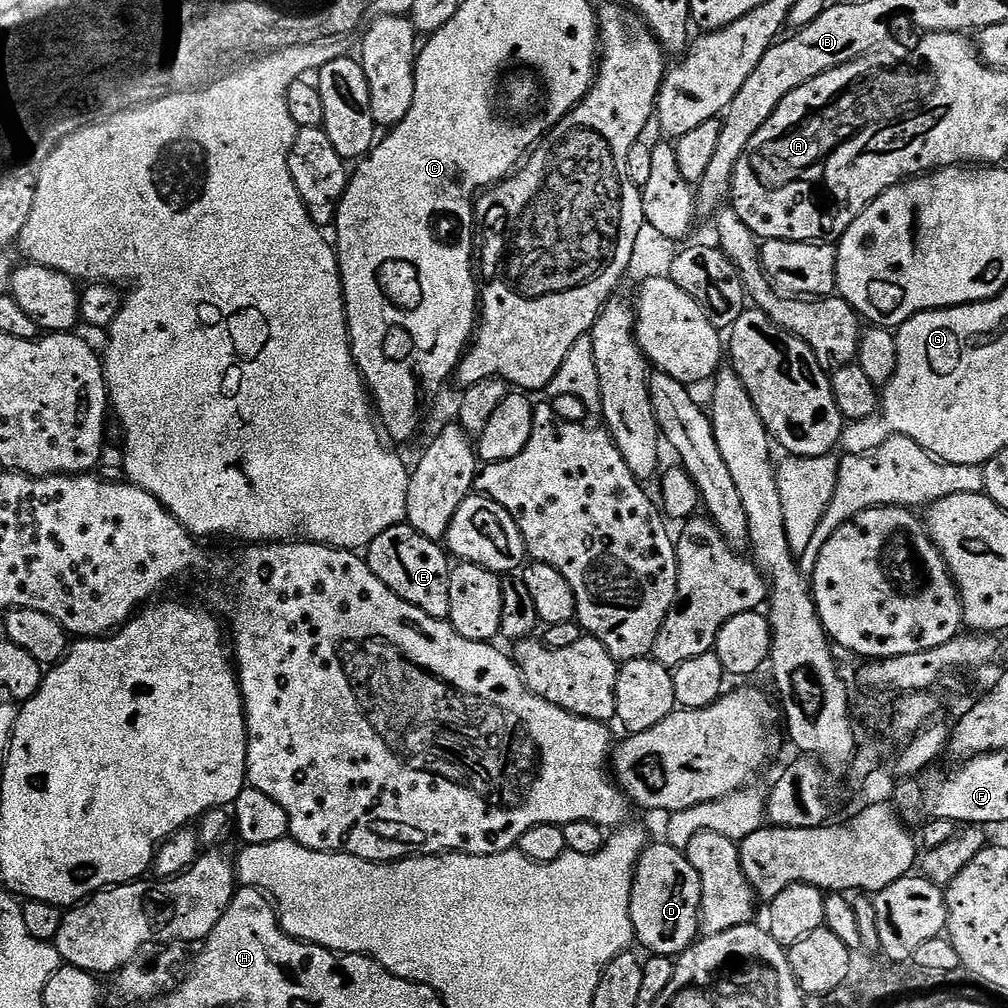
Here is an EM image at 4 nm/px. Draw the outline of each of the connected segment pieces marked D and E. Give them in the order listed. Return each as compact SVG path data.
M665 842L649 843L636 863L630 898L630 918L638 944L649 948L653 956L679 957L698 939L701 898L698 870L690 866L687 855Z
M405 522L390 526L390 530L382 530L382 534L378 534L378 538L368 545L366 559L372 573L394 594L398 594L398 598L410 602L410 606L418 606L418 610L430 614L430 618L448 619L450 556L437 541L418 534L418 530Z

